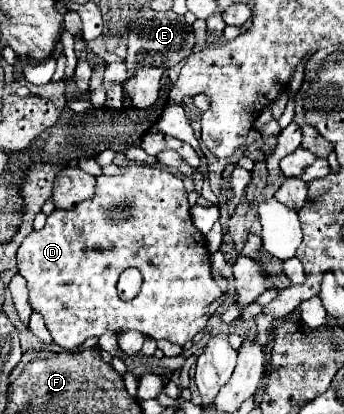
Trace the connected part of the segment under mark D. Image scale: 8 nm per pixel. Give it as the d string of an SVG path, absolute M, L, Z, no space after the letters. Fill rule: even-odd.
M133 163L133 165L125 165L121 167L121 173L117 175L99 175L97 177L97 185L95 185L95 195L91 199L85 199L81 203L75 203L75 207L71 209L55 209L49 217L47 223L41 231L33 231L31 235L27 235L27 239L21 243L19 251L17 251L17 269L19 275L23 275L27 279L27 291L29 291L29 305L33 311L41 313L45 319L45 325L49 329L49 333L53 335L53 343L57 343L59 347L63 347L65 351L73 351L75 347L79 347L85 339L89 337L101 337L105 331L113 331L113 333L123 333L123 331L139 331L145 337L151 337L155 341L159 339L167 339L175 345L185 345L187 341L191 341L201 329L205 329L207 321L209 321L209 311L207 307L217 301L223 291L217 285L217 281L211 277L211 259L209 259L209 251L207 251L207 243L205 237L197 231L197 227L191 221L191 213L189 213L189 201L187 201L187 191L183 187L183 179L163 171L159 167L151 167L151 165L141 165L141 163ZM127 267L137 267L143 275L143 283L141 283L141 291L133 301L123 301L117 295L117 279L123 273L123 269Z

